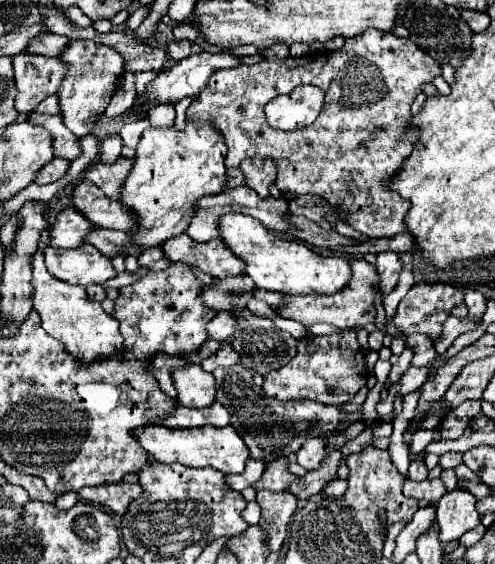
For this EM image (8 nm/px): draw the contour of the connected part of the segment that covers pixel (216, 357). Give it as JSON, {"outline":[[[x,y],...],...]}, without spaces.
{"outline":[[[223,344],[221,350],[217,350],[213,356],[209,356],[209,358],[205,358],[205,360],[201,362],[201,368],[203,368],[205,372],[213,372],[213,370],[219,368],[219,366],[233,366],[233,364],[237,364],[237,362],[239,362],[237,352],[233,352],[233,348],[231,348],[229,344]]]}

